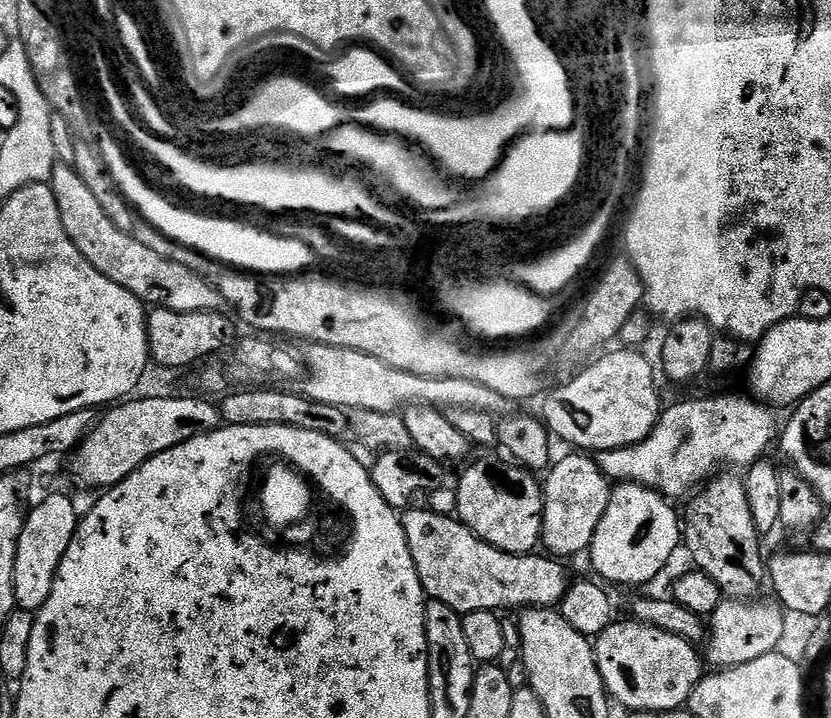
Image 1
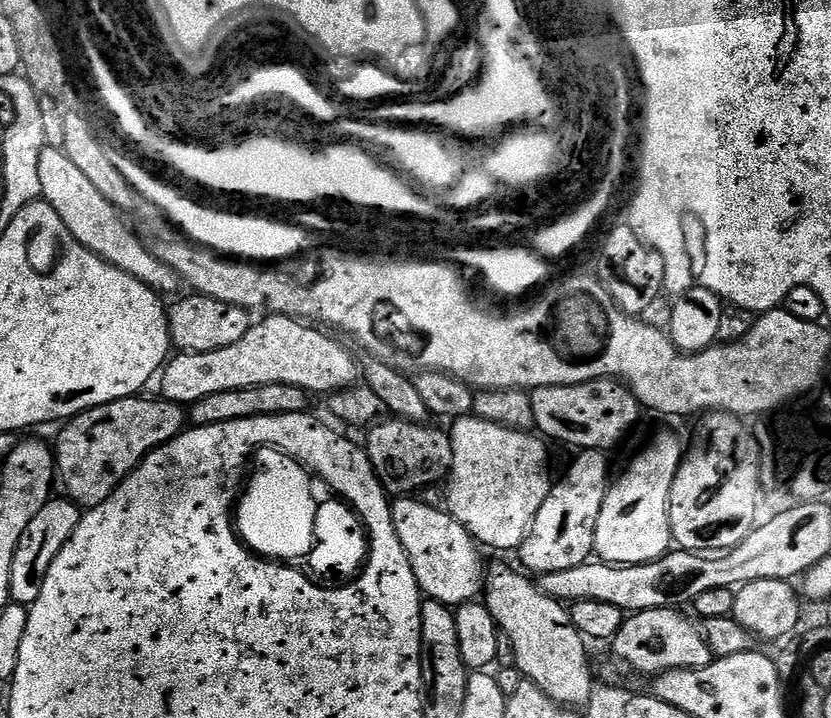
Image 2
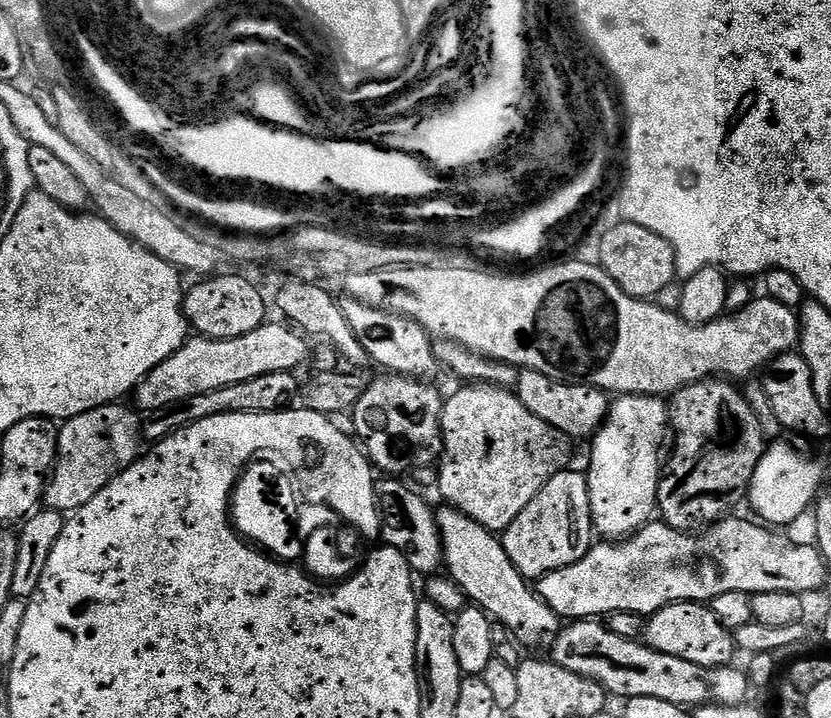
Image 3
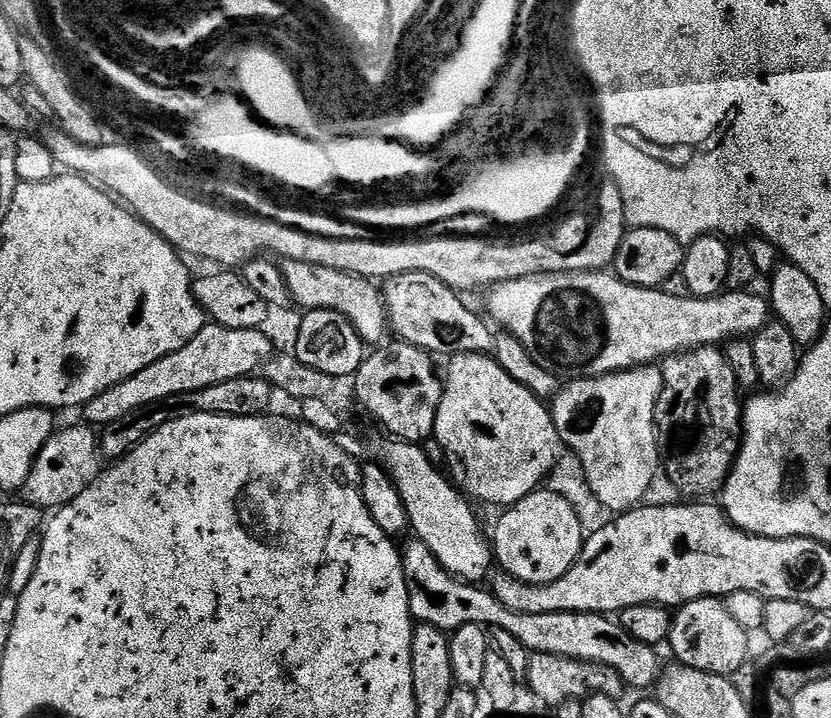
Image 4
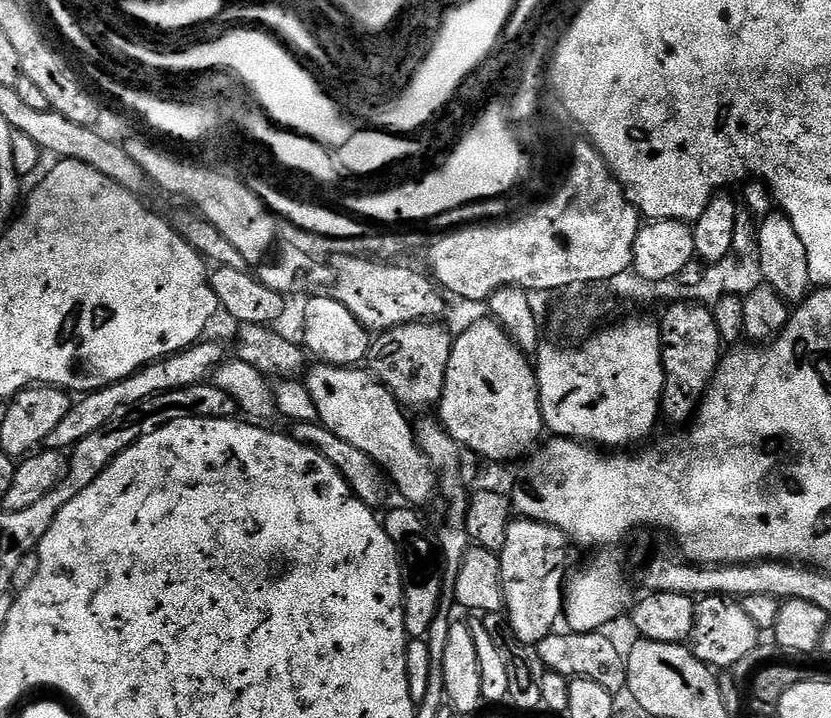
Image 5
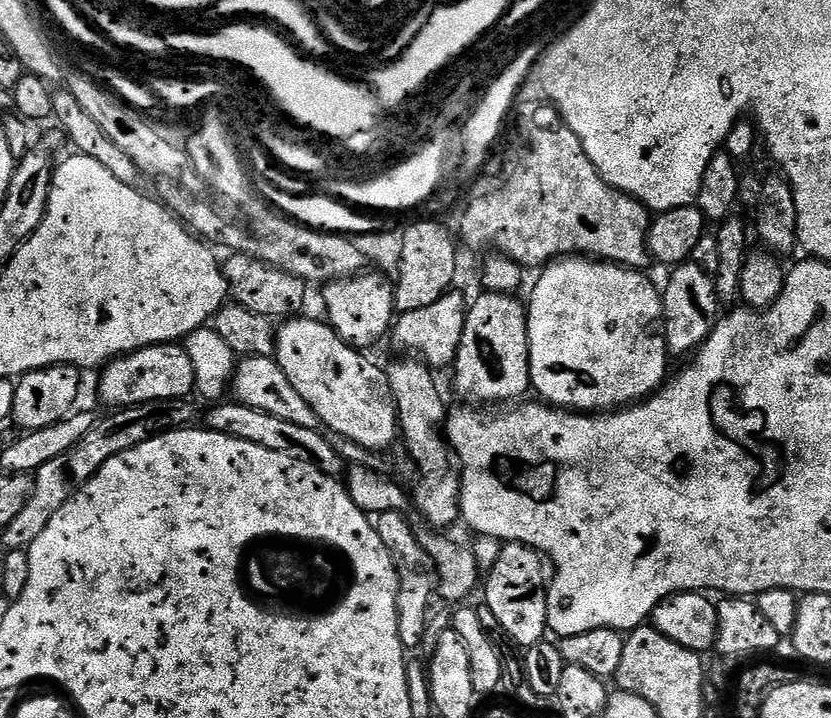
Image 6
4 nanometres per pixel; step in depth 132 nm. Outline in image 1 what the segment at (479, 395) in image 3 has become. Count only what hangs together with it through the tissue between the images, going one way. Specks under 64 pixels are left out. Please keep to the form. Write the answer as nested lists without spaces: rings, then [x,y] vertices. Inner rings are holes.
[[[470,469],[461,478],[460,485],[456,484],[454,488],[457,494],[455,515],[478,539],[485,540],[498,550],[515,556],[535,553],[544,530],[544,490],[535,475],[528,474],[525,477],[515,492],[514,489],[499,484],[490,473]]]

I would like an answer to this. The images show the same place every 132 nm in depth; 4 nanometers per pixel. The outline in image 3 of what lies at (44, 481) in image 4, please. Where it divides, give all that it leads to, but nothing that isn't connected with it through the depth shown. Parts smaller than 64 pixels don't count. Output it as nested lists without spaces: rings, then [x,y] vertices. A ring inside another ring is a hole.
[[[124,402],[103,404],[59,425],[56,462],[52,466],[52,475],[44,486],[42,504],[45,509],[61,514],[76,512],[86,506],[86,502],[90,502],[98,490],[118,478],[122,470],[126,470],[138,459],[142,452],[142,420],[126,405]]]

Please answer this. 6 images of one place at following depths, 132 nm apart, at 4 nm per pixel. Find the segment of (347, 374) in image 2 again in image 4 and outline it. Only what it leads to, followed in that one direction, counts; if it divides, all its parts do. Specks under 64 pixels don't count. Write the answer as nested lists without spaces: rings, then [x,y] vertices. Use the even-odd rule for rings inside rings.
[[[205,323],[204,328],[182,350],[166,354],[158,362],[138,370],[136,376],[118,382],[110,390],[98,394],[89,404],[83,405],[83,419],[92,426],[113,424],[139,408],[149,408],[178,394],[190,394],[218,382],[230,382],[230,378],[242,378],[259,373],[274,355],[273,344],[260,329],[230,330],[221,324]]]

